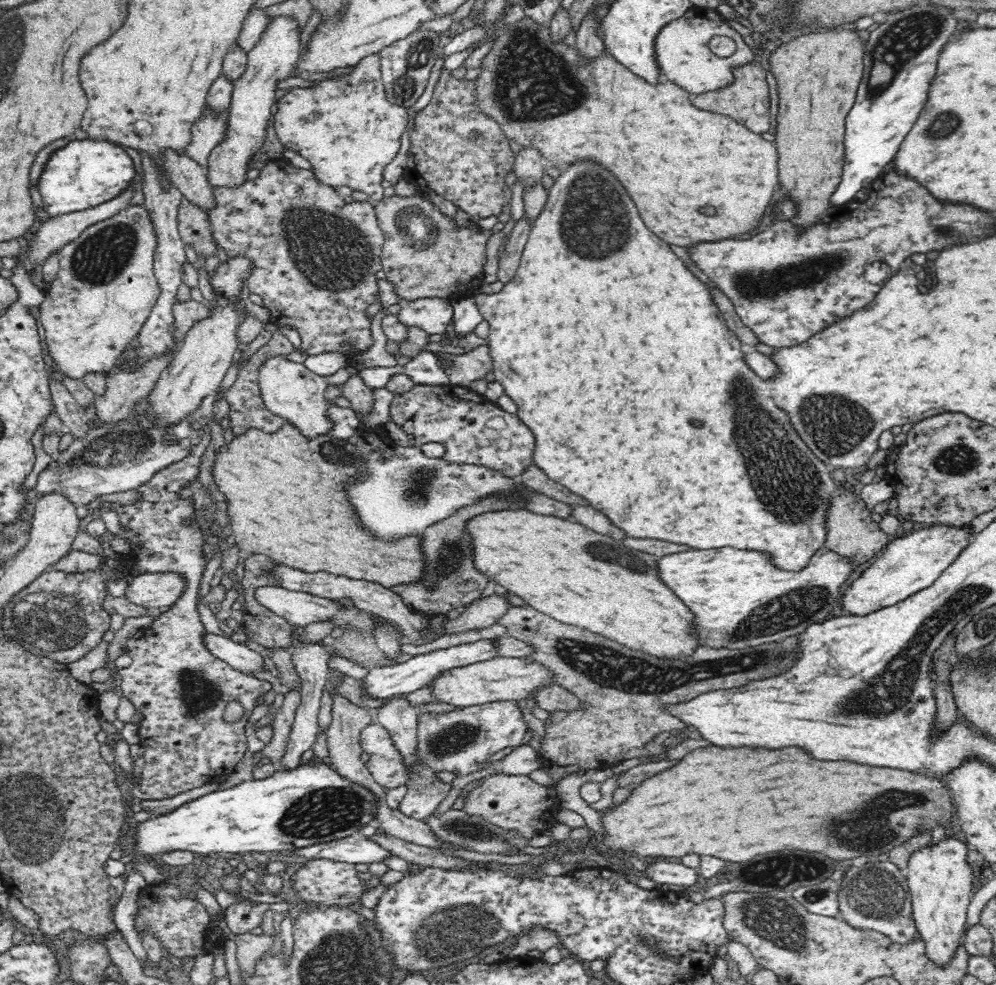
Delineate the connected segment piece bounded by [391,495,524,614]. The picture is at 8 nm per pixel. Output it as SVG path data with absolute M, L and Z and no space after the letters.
M496 495L486 498L484 502L474 503L456 513L456 516L446 518L444 522L438 522L430 526L424 532L422 538L422 555L424 556L425 570L416 582L408 584L394 585L391 589L398 592L402 600L412 609L421 613L444 614L453 608L470 604L482 594L488 584L488 579L475 568L472 558L472 548L470 548L470 538L464 532L466 520L488 512L488 510L520 510L524 505L512 497L512 495Z

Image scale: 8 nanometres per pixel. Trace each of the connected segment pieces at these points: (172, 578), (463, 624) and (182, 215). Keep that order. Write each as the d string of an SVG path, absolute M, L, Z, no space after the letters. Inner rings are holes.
M144 572L128 582L124 597L150 611L154 608L163 610L180 598L182 590L184 578L176 573Z
M490 595L488 598L472 603L457 619L448 621L444 617L445 634L453 632L466 632L472 628L484 628L490 624L496 624L502 614L506 614L508 600Z
M186 197L179 206L178 223L179 234L185 244L192 244L197 253L205 256L216 252L209 216L203 208L190 202Z

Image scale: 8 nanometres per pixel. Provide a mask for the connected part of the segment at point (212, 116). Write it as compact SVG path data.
M229 104L224 110L213 110L205 105L202 116L192 126L190 144L184 148L186 156L208 170L208 157L213 148L216 148L227 137L229 125Z

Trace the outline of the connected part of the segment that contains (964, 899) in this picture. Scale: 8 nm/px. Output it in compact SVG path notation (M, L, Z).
M945 837L910 854L904 870L918 937L926 943L925 953L936 965L946 965L951 960L952 954L960 946L960 937L964 932L974 884L972 867L967 861L969 848L966 841Z

